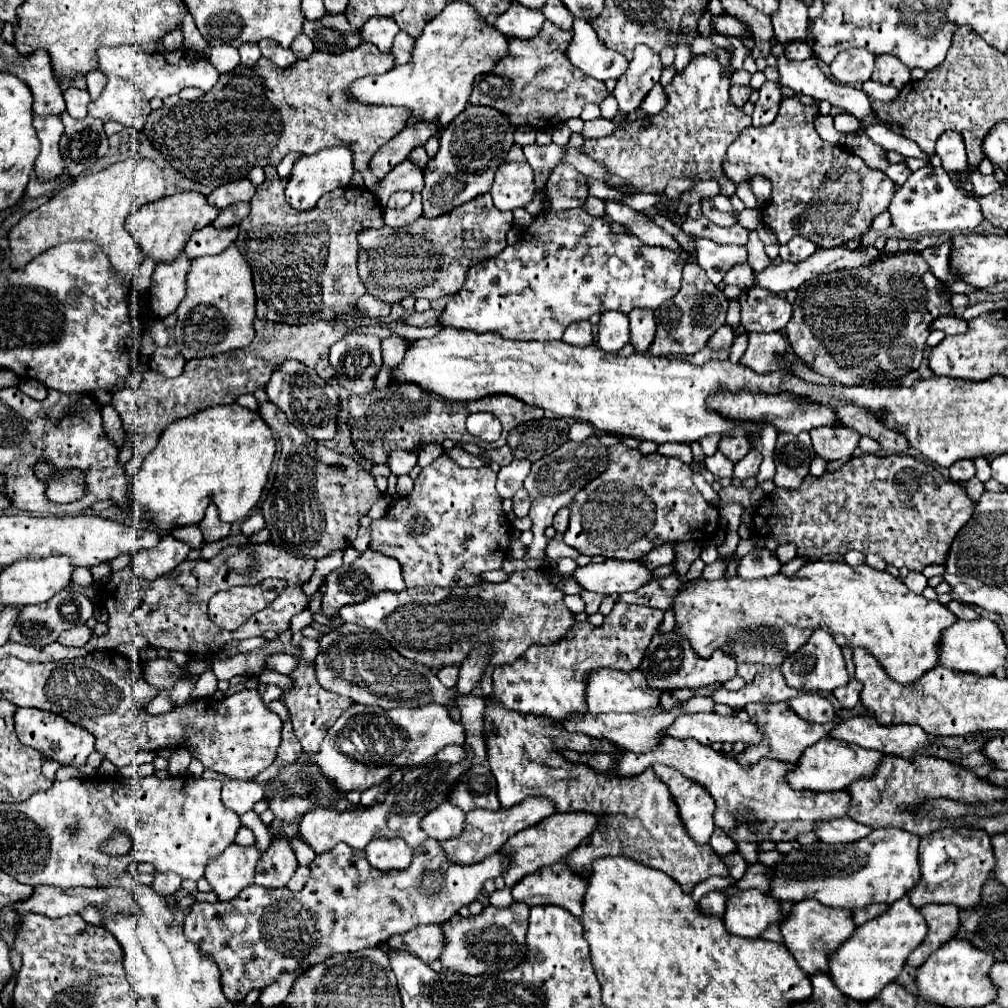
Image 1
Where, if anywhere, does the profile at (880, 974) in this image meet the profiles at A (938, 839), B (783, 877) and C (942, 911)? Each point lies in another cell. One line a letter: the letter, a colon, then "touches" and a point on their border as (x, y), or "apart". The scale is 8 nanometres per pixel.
A: touches (911, 903)
B: touches (898, 900)
C: touches (923, 937)

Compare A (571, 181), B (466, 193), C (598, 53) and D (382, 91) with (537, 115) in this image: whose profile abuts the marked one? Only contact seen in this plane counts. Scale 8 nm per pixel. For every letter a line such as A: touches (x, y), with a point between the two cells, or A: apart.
A: apart
B: touches (497, 110)
C: touches (567, 56)
D: touches (489, 71)

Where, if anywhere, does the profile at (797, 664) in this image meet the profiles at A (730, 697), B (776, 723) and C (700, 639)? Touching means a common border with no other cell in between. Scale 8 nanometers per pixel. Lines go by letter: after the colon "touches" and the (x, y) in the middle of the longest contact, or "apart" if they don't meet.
A: touches (787, 683)
B: apart
C: touches (820, 628)

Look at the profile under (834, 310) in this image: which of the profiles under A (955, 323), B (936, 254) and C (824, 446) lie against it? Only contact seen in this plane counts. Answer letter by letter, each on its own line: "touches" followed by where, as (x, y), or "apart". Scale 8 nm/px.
A: touches (937, 317)
B: touches (929, 267)
C: apart

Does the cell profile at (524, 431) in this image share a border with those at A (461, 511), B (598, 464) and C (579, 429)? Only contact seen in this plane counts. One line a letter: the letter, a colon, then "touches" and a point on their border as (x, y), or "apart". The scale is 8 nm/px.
A: apart
B: touches (551, 453)
C: touches (568, 430)

